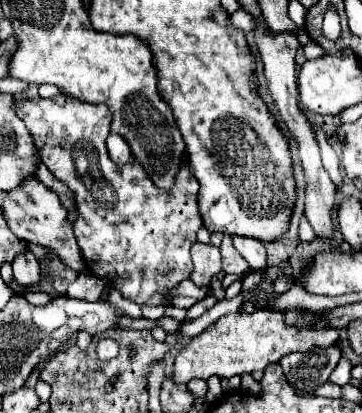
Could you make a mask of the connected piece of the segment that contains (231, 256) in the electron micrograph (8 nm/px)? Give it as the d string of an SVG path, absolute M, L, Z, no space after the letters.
M224 235L220 251L222 251L222 269L224 269L224 273L242 275L242 273L246 273L250 269L248 261L234 249L232 235Z

